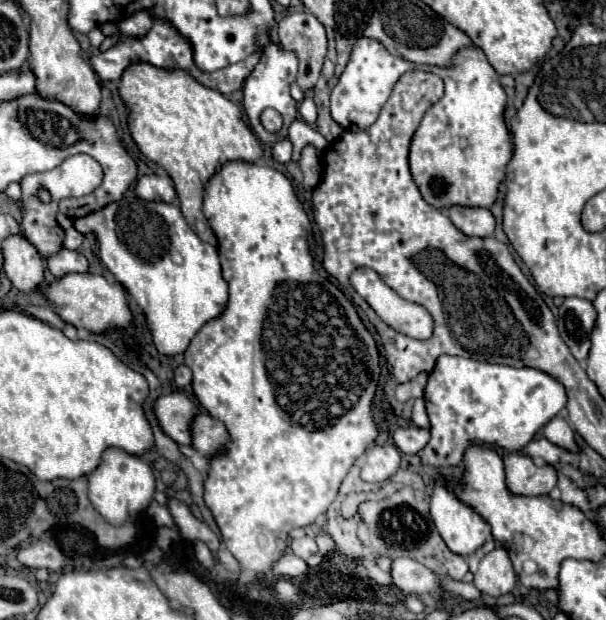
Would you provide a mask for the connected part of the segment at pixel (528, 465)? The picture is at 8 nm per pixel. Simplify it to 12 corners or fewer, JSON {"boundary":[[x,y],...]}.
{"boundary":[[507,454],[507,488],[543,496],[557,484],[553,468]]}

